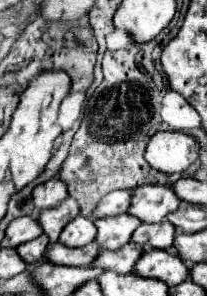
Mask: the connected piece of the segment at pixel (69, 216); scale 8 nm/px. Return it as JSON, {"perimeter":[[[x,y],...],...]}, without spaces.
{"perimeter":[[[72,197],[64,199],[58,207],[52,207],[52,209],[46,209],[46,211],[40,211],[38,213],[38,221],[44,229],[44,233],[50,237],[50,243],[54,245],[62,233],[62,229],[80,215],[80,207],[78,207],[78,201],[74,201]]]}

